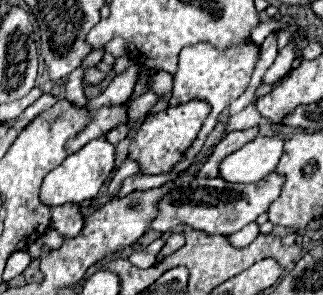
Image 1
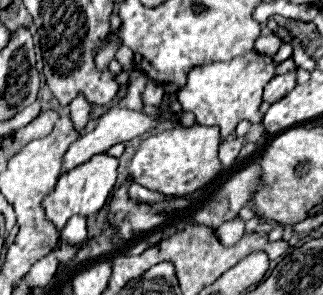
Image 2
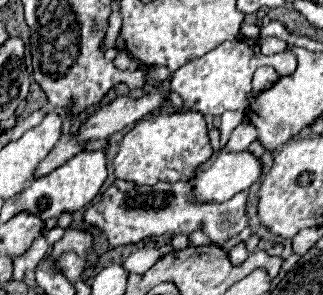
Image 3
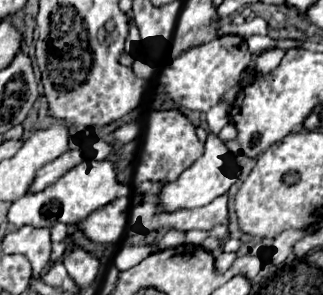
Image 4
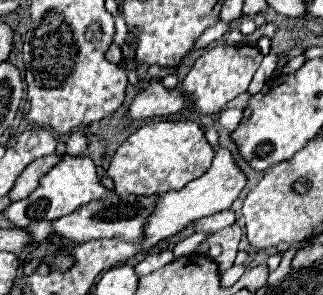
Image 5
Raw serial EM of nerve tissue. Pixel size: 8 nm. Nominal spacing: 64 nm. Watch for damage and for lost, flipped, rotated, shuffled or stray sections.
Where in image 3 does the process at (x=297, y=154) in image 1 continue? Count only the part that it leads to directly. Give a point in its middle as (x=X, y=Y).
(x=314, y=178)

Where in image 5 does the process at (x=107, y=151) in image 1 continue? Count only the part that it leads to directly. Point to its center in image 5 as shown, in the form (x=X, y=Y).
(x=73, y=183)

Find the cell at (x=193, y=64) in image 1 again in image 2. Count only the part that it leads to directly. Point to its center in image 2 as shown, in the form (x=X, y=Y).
(x=225, y=94)

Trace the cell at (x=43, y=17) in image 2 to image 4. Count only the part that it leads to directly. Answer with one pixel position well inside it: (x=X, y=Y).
(x=82, y=30)

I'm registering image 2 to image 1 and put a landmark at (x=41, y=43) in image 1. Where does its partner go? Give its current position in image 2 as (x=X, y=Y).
(x=46, y=50)

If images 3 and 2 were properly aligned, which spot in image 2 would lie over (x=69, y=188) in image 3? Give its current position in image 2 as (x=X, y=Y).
(x=76, y=197)

